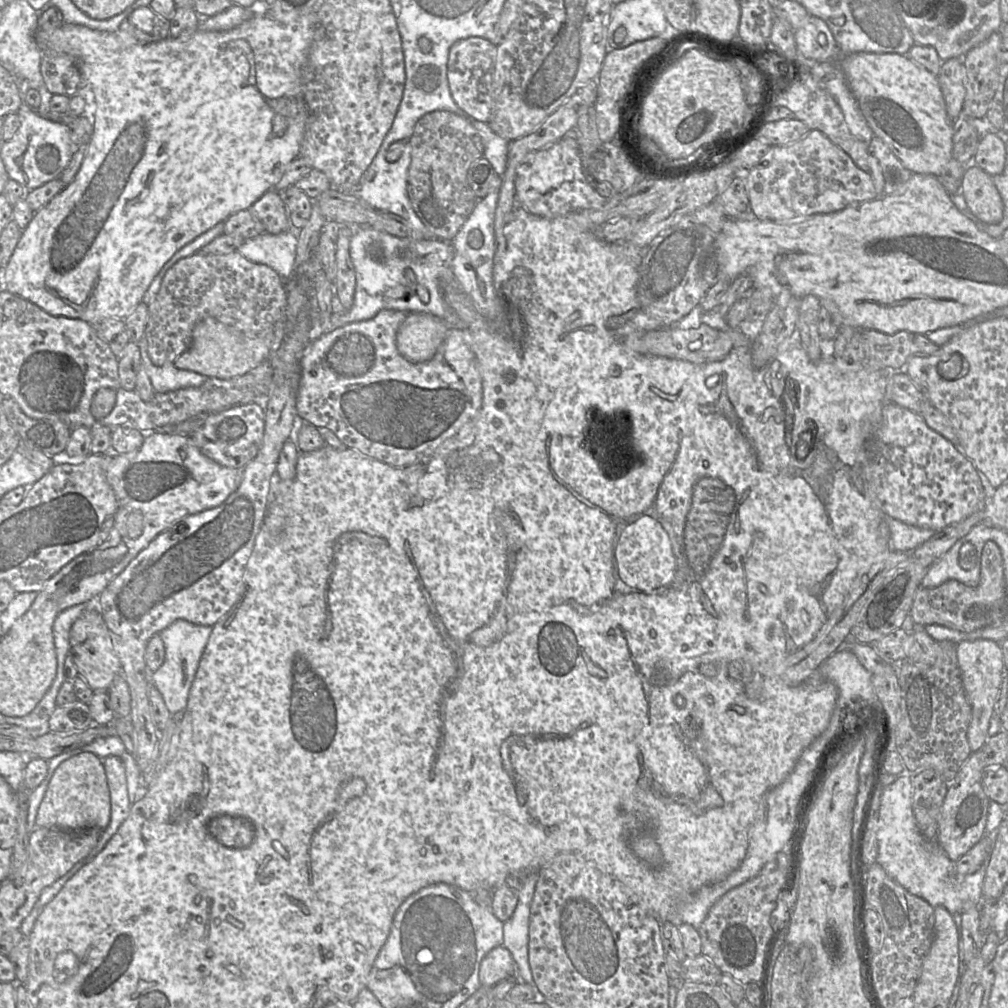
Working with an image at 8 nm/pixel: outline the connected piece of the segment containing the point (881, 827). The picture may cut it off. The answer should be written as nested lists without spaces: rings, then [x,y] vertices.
[[[904,767],[897,780],[883,790],[878,819],[878,855],[876,862],[882,866],[890,878],[905,888],[909,893],[927,901],[933,908],[943,906],[951,914],[955,914],[962,913],[965,909],[971,909],[972,907],[980,907],[982,902],[982,886],[989,860],[987,859],[981,868],[972,875],[957,875],[955,862],[948,858],[937,840],[929,840],[923,836],[916,823],[912,806],[913,786],[911,776],[916,774],[911,773]]]

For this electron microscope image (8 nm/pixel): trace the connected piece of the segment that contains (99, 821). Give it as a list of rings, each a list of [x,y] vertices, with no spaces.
[[[80,752],[55,770],[36,816],[36,826],[78,831],[104,830],[111,818],[111,799],[103,760],[91,752]]]

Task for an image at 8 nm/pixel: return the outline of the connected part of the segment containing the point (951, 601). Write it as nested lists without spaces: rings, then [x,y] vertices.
[[[987,541],[982,550],[980,582],[976,587],[966,586],[957,580],[948,580],[934,588],[921,585],[914,595],[908,619],[920,627],[939,624],[961,632],[973,632],[998,623],[1006,610],[1002,554],[996,543]]]

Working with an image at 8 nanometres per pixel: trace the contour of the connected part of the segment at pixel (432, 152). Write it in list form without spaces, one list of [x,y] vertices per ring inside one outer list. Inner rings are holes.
[[[436,110],[417,121],[409,143],[412,151],[407,195],[412,207],[430,231],[430,239],[451,241],[468,219],[478,199],[468,183],[468,171],[472,162],[483,157],[481,136],[468,118]]]

